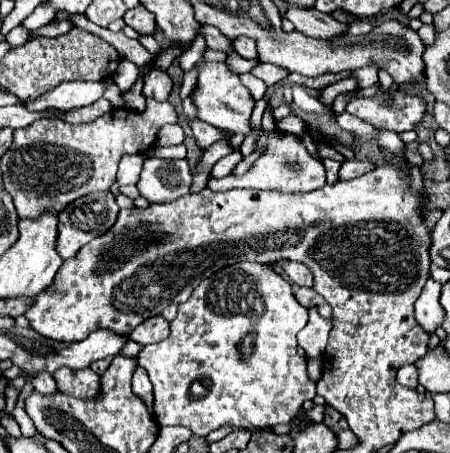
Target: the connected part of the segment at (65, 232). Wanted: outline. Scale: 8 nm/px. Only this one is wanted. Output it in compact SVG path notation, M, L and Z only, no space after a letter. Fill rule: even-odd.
M111 192L87 194L71 202L71 206L67 206L67 210L59 214L61 224L59 224L59 236L57 236L57 252L61 254L61 258L63 260L73 258L87 242L91 242L97 236L103 236L117 222L117 214L119 214L119 206L115 204L115 196Z

